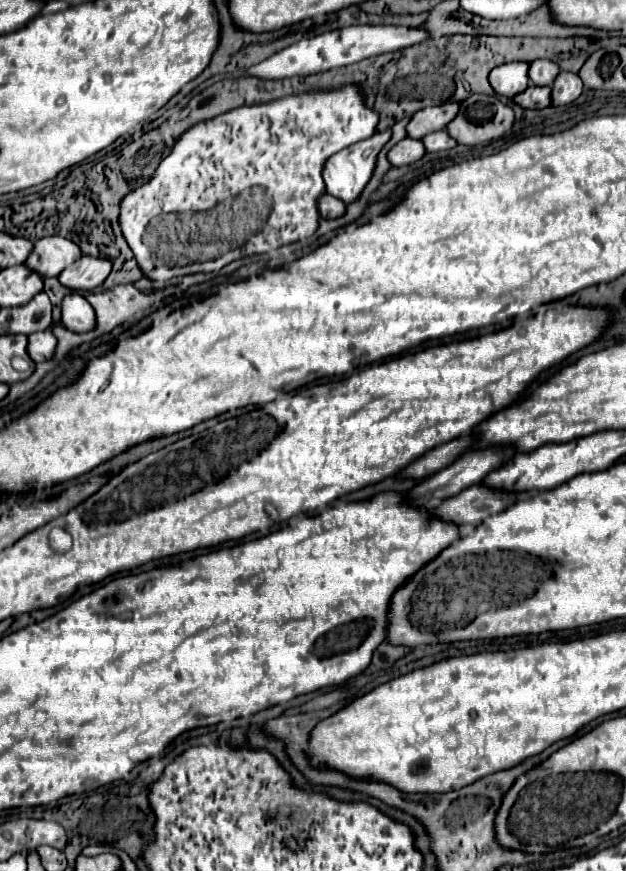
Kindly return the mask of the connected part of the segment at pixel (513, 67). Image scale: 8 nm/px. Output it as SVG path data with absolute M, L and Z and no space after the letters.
M509 62L507 66L497 66L489 74L489 84L493 90L501 96L513 98L515 94L523 92L529 86L529 76L527 76L529 64L525 62Z

